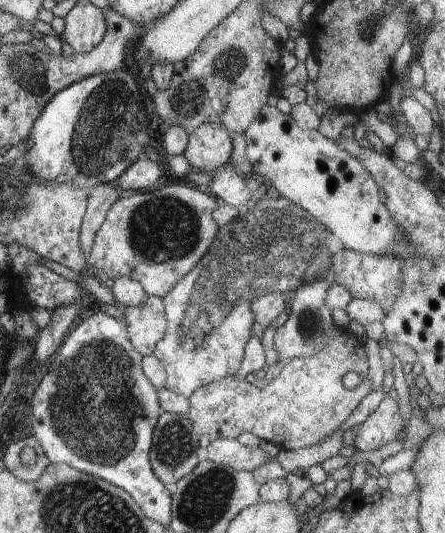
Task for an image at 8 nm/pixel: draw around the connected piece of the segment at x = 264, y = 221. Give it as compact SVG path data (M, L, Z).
M265 195L253 204L248 201L245 205L239 205L239 223L234 220L220 227L208 253L162 298L167 315L166 330L156 343L154 353L164 365L166 387L177 395L188 398L201 386L237 373L243 361L245 346L253 336L250 329L255 322L250 308L253 298L271 292L281 292L290 298L302 283L315 278L330 278L332 282L332 255L345 248L333 233L286 197L272 199Z

